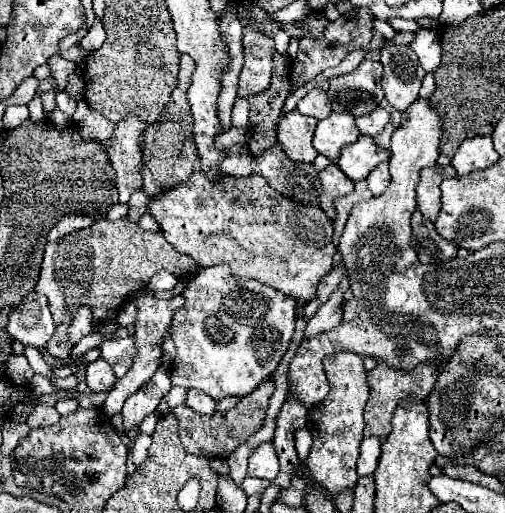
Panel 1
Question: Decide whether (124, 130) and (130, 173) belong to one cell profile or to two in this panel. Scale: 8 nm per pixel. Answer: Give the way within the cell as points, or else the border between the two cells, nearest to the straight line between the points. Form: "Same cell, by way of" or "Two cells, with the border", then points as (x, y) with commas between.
Same cell, by way of (131, 151)

